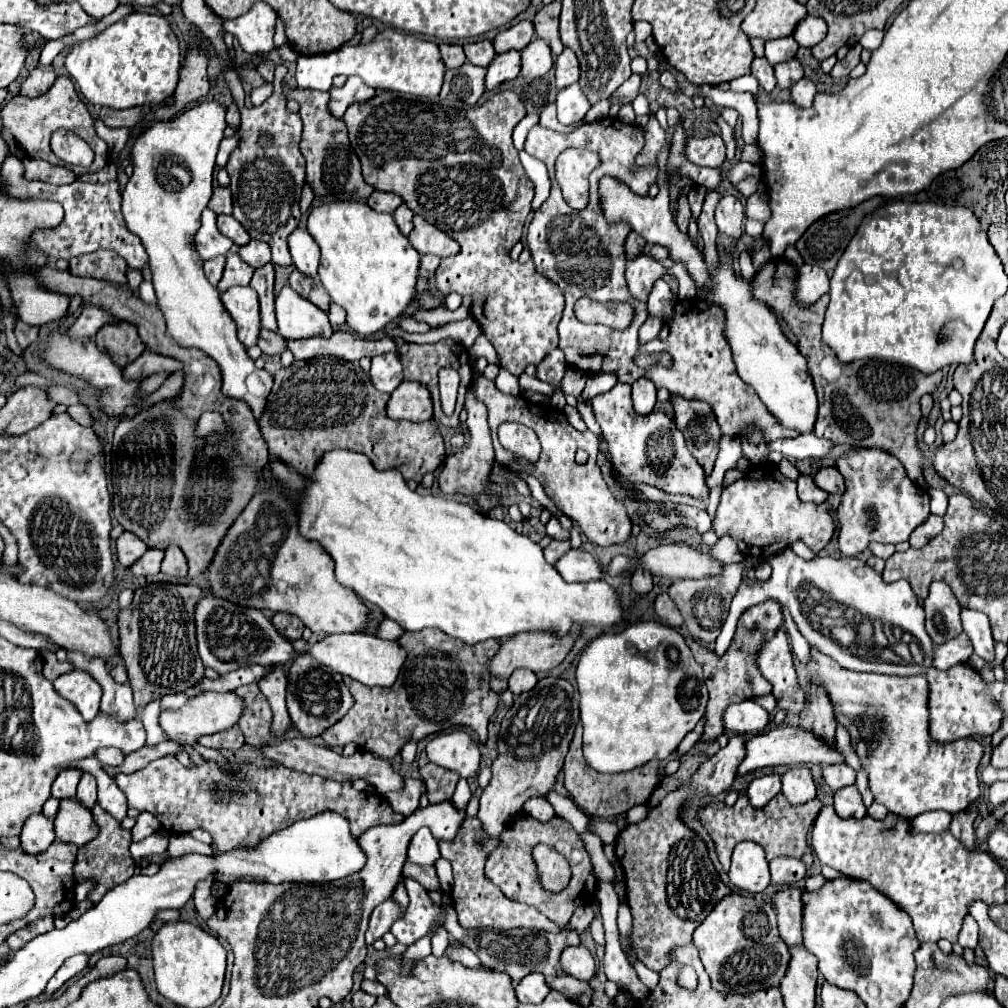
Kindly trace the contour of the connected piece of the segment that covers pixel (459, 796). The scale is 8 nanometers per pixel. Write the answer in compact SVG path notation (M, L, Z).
M459 779L457 789L455 789L455 793L453 793L451 801L455 801L455 805L459 805L459 809L465 809L465 805L469 803L469 799L471 799L469 783L467 783L467 779Z

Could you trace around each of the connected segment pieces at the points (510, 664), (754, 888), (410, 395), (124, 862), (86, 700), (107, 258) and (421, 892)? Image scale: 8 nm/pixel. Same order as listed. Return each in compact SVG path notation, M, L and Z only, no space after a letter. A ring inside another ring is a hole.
M575 629L575 633L571 637L551 637L551 633L519 633L511 639L507 639L499 651L495 653L495 657L487 663L487 669L489 669L489 677L499 677L499 679L509 679L509 675L519 669L519 667L527 667L535 673L539 671L551 671L553 667L557 667L565 655L569 653L571 645L575 643L575 639L579 637L581 629Z
M743 841L733 851L733 861L729 869L729 879L735 887L749 891L749 893L761 893L769 887L769 865L765 861L765 853L761 845Z
M403 381L387 401L387 415L391 419L407 419L407 421L427 421L433 415L431 395L423 385Z
M95 805L95 809L91 809L91 811L93 811L93 817L95 817L95 821L97 821L97 825L99 825L101 831L99 831L97 839L93 839L91 843L87 843L85 847L79 849L77 863L75 863L75 879L77 879L77 881L83 881L83 879L87 879L87 877L95 877L97 885L95 885L95 889L91 891L91 897L87 897L85 901L81 901L81 905L85 905L83 909L89 909L91 905L97 905L97 903L101 901L101 897L103 897L109 889L113 889L115 885L127 881L127 879L133 875L133 871L135 871L135 861L133 861L131 855L129 855L131 831L121 829L121 827L119 827L119 821L113 819L113 817L111 817L107 811L103 811L99 805Z
M79 669L67 671L53 681L53 687L63 699L71 701L79 709L85 721L95 719L95 715L99 713L101 687L89 673Z
M95 251L69 259L69 273L75 277L93 277L117 285L127 285L127 263L111 251Z
M405 879L405 887L409 893L409 905L405 917L391 927L391 933L399 943L413 945L417 939L427 935L433 921L441 919L441 907L431 903L427 891L415 879Z

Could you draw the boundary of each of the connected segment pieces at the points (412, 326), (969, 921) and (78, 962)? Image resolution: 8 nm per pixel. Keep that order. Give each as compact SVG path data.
M409 317L409 319L403 319L403 321L399 323L399 327L401 327L401 329L405 329L407 333L427 333L427 331L431 329L427 323L423 323L423 321L417 321L417 319L413 319L413 317Z
M967 915L967 917L963 919L963 927L961 927L961 931L959 931L959 945L963 948L975 950L978 943L979 933L977 921L975 921L971 915Z
M75 955L75 957L69 957L59 969L57 969L57 973L55 973L55 977L51 977L49 979L49 983L47 983L47 993L53 993L53 991L57 991L65 981L69 981L69 979L73 979L75 975L79 975L85 967L87 967L87 963L89 963L89 955Z

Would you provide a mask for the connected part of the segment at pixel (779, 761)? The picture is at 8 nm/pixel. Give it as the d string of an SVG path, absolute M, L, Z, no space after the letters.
M773 727L765 729L763 733L755 733L745 743L745 757L737 765L737 775L751 773L755 769L763 767L775 767L775 765L803 765L803 763L841 763L841 755L835 749L827 749L823 741L819 741L811 731L807 729L795 729L795 727Z

